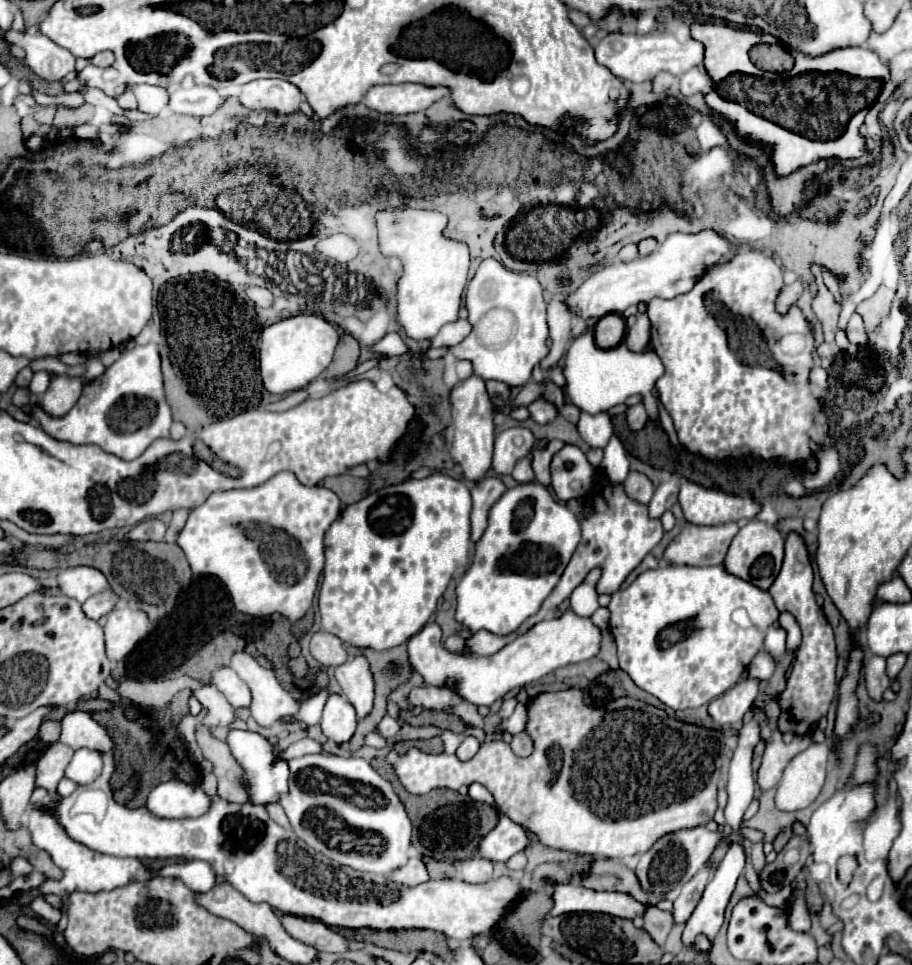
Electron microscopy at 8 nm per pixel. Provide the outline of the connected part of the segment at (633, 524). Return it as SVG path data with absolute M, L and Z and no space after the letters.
M597 470L595 474L595 480L593 480L593 488L591 492L579 500L583 508L589 508L589 514L581 518L581 530L583 530L583 538L569 562L569 566L565 568L565 574L561 576L559 584L553 588L553 592L549 594L549 598L543 602L541 610L527 618L521 628L513 634L507 634L507 636L497 636L497 634L491 634L487 630L479 630L475 632L471 638L467 638L467 646L473 654L477 656L491 656L491 654L497 654L505 644L513 642L519 634L525 634L529 628L533 628L537 622L545 620L545 616L549 612L555 612L561 602L565 598L571 596L571 592L585 582L587 574L593 570L593 568L599 568L601 570L601 576L595 584L595 590L597 594L613 594L619 590L619 586L623 584L623 580L641 564L641 560L661 542L663 538L663 526L661 526L661 520L659 518L651 518L649 516L649 510L645 504L633 500L627 496L623 484L617 484L613 486L601 470Z

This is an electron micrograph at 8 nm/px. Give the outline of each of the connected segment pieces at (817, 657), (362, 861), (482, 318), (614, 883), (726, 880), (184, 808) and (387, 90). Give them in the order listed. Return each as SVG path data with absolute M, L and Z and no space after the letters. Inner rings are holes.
M797 532L787 534L785 542L785 560L779 576L775 578L769 594L773 596L773 602L777 610L787 610L795 616L803 630L803 642L799 650L795 652L793 668L787 676L787 688L779 698L781 704L781 720L779 728L781 732L787 732L791 728L797 728L797 734L811 734L817 726L817 720L823 718L829 710L829 704L837 692L837 650L835 650L835 636L833 628L829 626L827 618L823 616L821 608L813 594L813 566L809 560L809 552L805 546L805 540Z
M309 754L309 756L303 756L303 758L289 760L289 766L291 766L291 774L293 774L293 784L289 786L289 794L285 794L279 804L285 808L285 812L287 812L287 816L289 816L289 820L291 820L291 824L293 824L293 832L295 832L303 842L307 842L313 850L321 852L323 856L327 856L327 858L331 858L331 860L343 864L343 866L351 866L353 870L361 870L361 872L387 874L387 872L391 872L391 870L403 866L403 862L407 862L407 850L409 850L409 846L411 846L411 820L409 820L409 816L407 816L407 812L405 812L405 808L403 808L403 804L401 804L401 800L397 798L393 786L391 786L385 778L381 778L381 776L371 768L371 764L369 764L367 760L357 758L357 756L341 758L341 756ZM339 838L343 838L343 848L345 848L345 854L349 854L349 856L341 854L341 848L339 848L341 840L339 840Z
M485 258L473 280L467 286L465 294L465 306L469 310L469 322L473 326L471 334L459 342L457 346L449 348L449 354L457 360L469 360L473 364L473 374L483 380L499 380L513 388L521 388L531 378L531 370L535 364L539 364L547 356L547 304L543 300L543 288L535 276L529 274L517 274L507 270L499 260Z
M595 860L589 876L585 876L581 880L581 884L587 888L593 888L593 890L625 892L643 904L657 904L665 898L661 894L645 892L639 884L635 872L617 860Z
M733 842L733 844L729 846L725 858L721 860L721 864L717 866L717 870L713 872L713 878L711 878L709 884L705 886L705 892L703 892L703 896L701 896L697 908L693 910L691 918L689 918L687 924L685 924L685 932L683 932L683 942L685 942L685 946L691 946L691 944L695 942L695 936L697 936L697 934L705 934L709 940L715 938L715 934L719 932L719 928L721 928L721 924L723 924L723 914L725 914L725 908L727 908L727 904L729 904L729 898L731 898L731 894L733 894L733 890L735 890L737 878L739 878L739 876L743 874L743 870L745 870L745 860L747 860L747 856L745 856L743 844L741 844L741 842Z
M169 780L155 786L145 802L145 808L157 818L197 818L207 812L207 806L211 806L211 798L207 798L199 786L189 786L181 780Z
M385 84L371 86L363 104L381 114L411 114L429 108L443 96L447 96L447 90L431 90L419 84Z

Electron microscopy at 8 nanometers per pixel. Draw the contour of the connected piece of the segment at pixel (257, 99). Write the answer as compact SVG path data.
M259 78L241 86L239 100L251 110L275 110L289 114L299 110L301 90L283 78Z

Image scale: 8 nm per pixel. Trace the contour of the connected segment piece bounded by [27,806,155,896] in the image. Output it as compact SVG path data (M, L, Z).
M31 806L29 814L27 814L27 828L33 836L33 844L37 848L43 848L45 852L49 852L49 856L53 858L53 862L63 870L63 878L57 882L45 882L39 890L45 894L71 894L75 890L81 892L101 892L101 890L115 890L121 886L127 886L131 882L145 882L151 880L155 876L155 872L147 870L137 858L115 858L109 854L101 854L95 852L91 848L87 848L85 844L75 842L73 838L67 836L65 828L57 822L57 816L53 810L43 810L41 806Z

